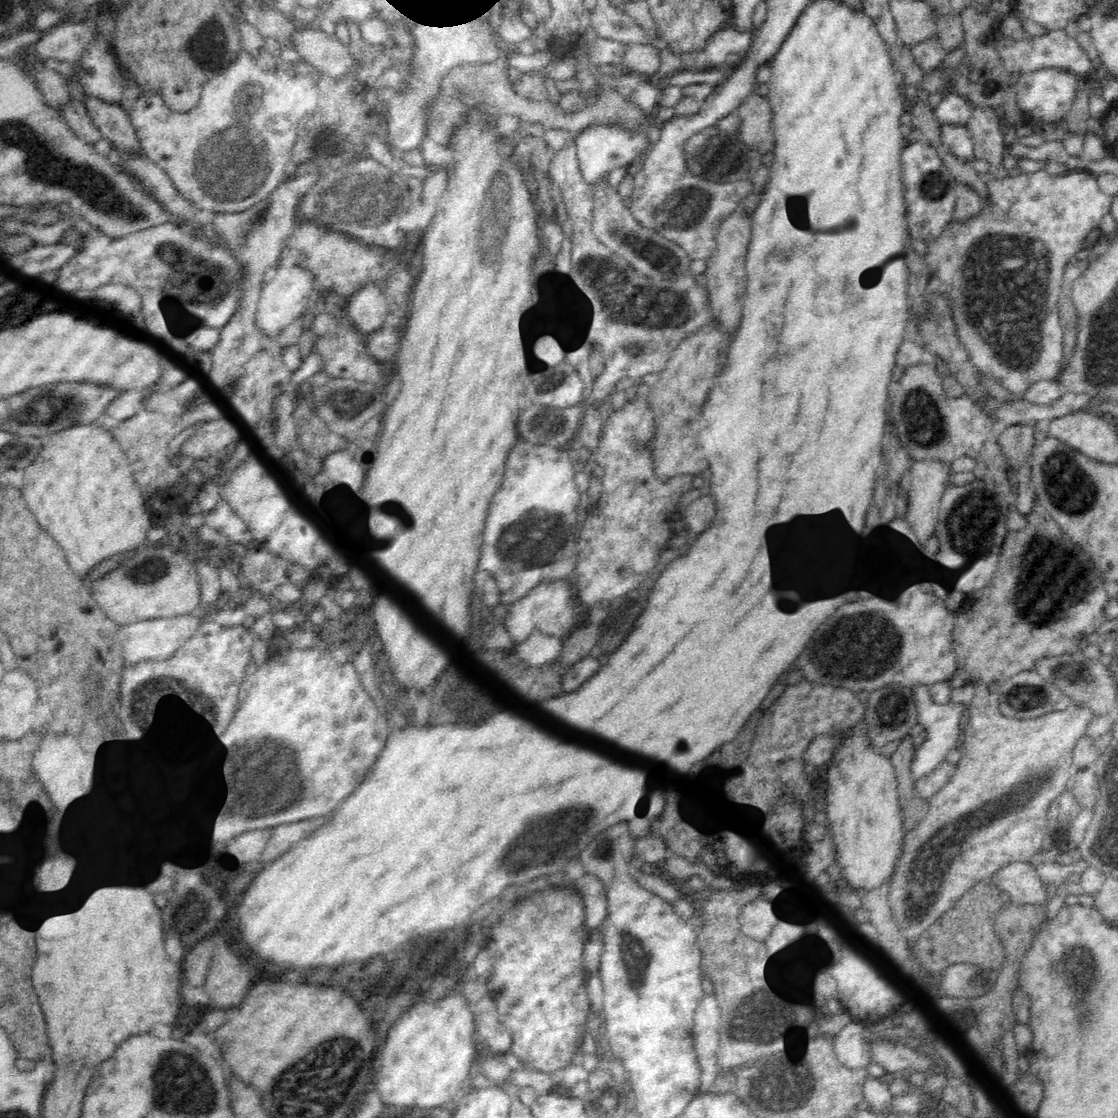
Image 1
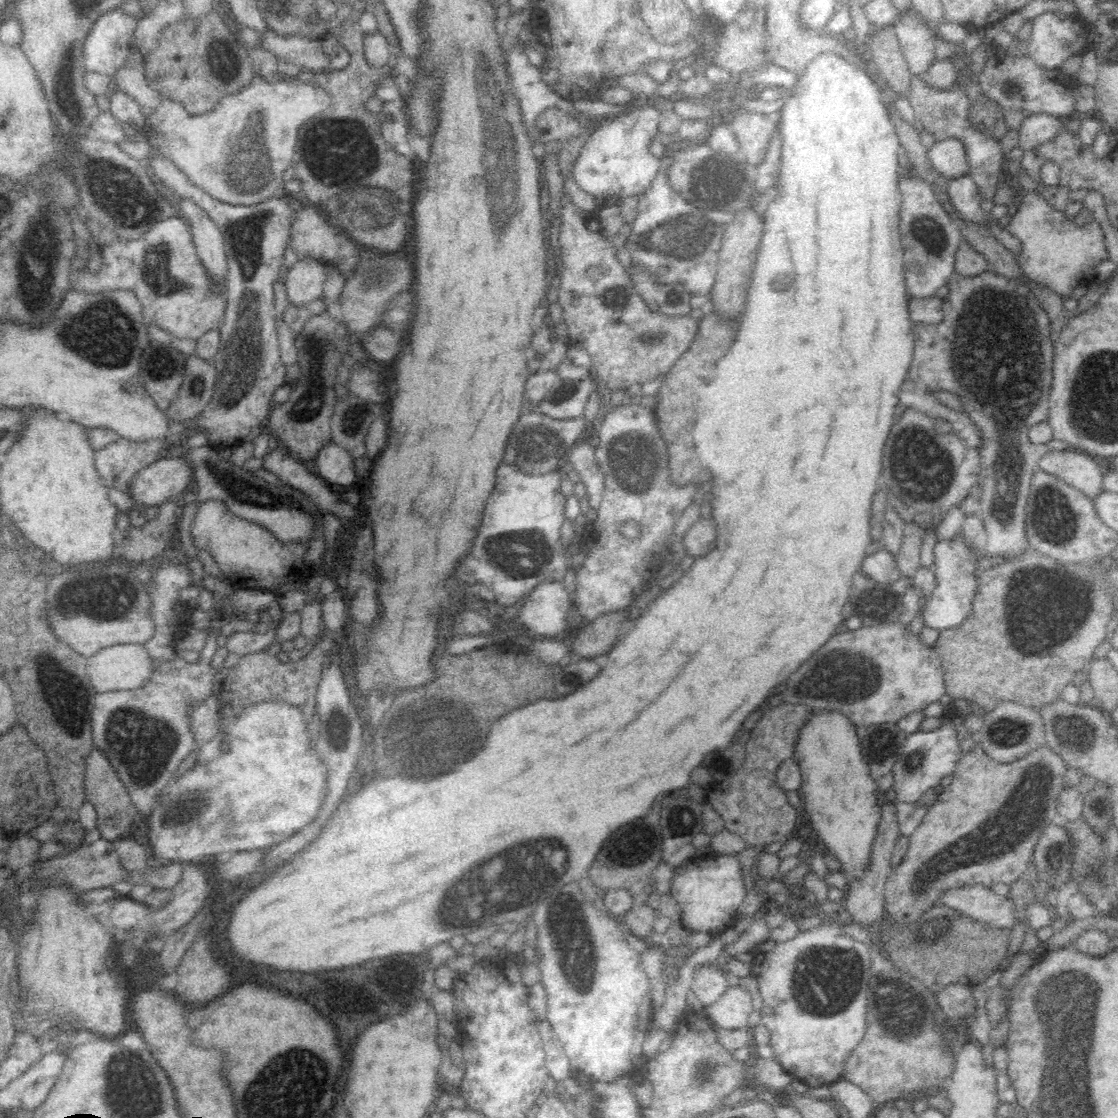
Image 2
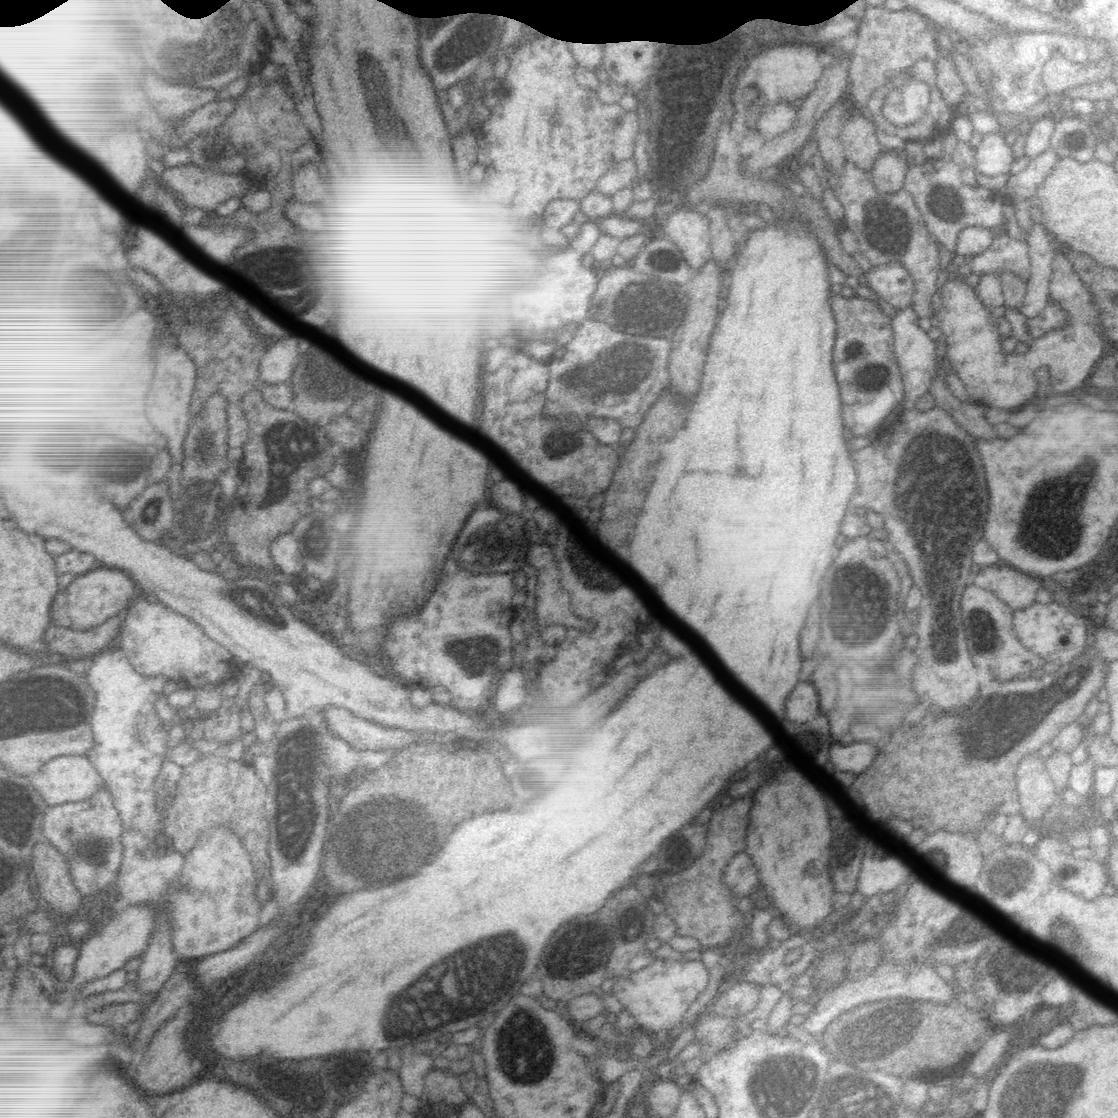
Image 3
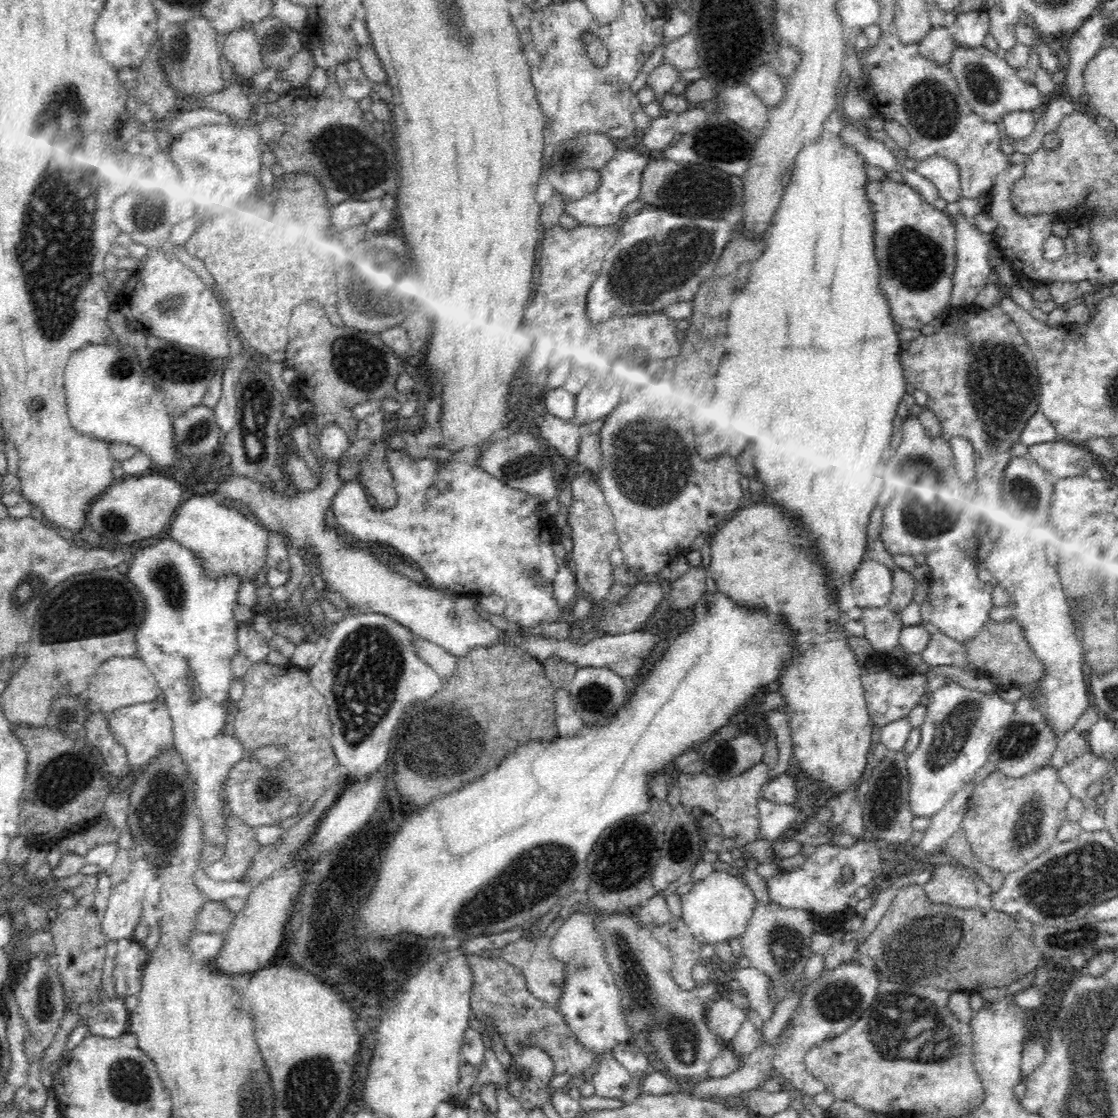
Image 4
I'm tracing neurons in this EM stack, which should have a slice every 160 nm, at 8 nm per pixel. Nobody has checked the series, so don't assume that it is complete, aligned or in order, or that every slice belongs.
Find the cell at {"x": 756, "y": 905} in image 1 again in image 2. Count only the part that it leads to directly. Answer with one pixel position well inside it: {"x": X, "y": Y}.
{"x": 709, "y": 985}

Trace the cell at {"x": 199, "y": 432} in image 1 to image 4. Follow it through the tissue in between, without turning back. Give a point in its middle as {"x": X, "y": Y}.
{"x": 133, "y": 508}

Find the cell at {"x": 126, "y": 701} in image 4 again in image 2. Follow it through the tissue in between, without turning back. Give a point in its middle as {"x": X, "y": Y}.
{"x": 118, "y": 667}

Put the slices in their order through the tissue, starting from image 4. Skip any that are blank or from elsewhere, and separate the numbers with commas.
4, 3, 2, 1

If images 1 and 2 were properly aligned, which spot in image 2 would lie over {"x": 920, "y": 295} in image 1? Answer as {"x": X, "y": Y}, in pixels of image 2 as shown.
{"x": 914, "y": 328}

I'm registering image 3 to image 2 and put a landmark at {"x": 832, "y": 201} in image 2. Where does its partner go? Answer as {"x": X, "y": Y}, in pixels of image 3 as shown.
{"x": 771, "y": 319}

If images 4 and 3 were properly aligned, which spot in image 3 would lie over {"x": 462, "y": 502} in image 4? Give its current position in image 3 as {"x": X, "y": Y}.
{"x": 412, "y": 593}

